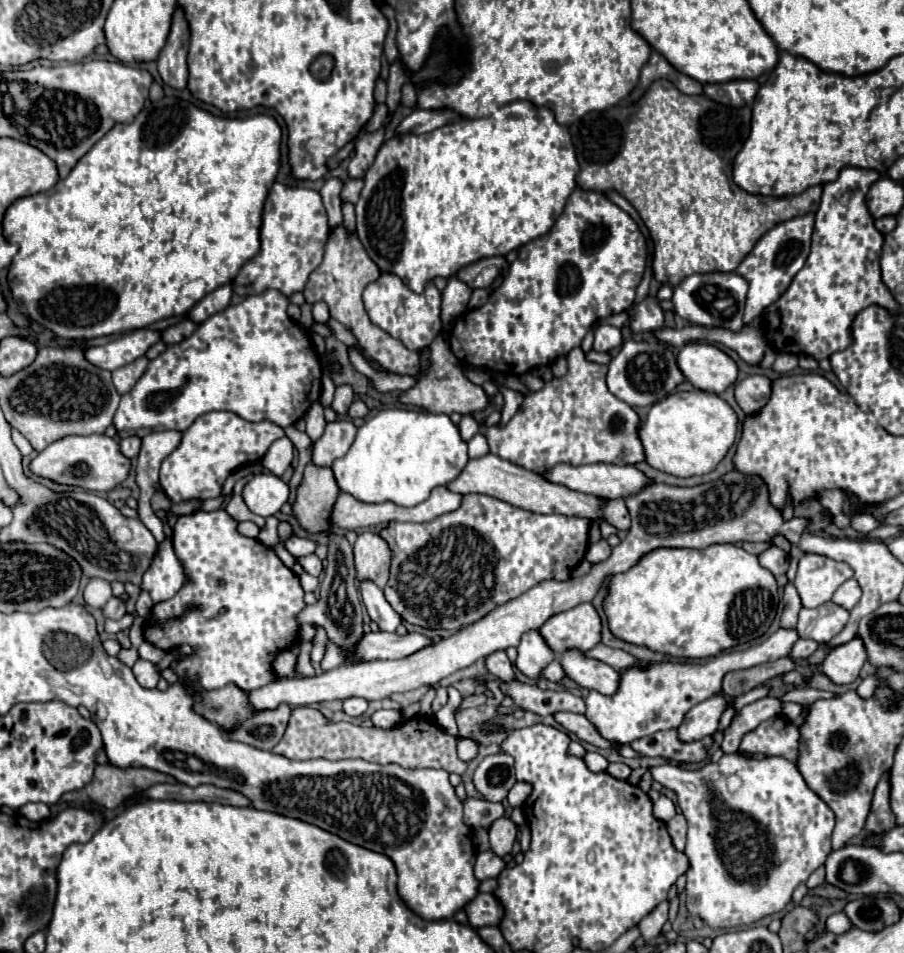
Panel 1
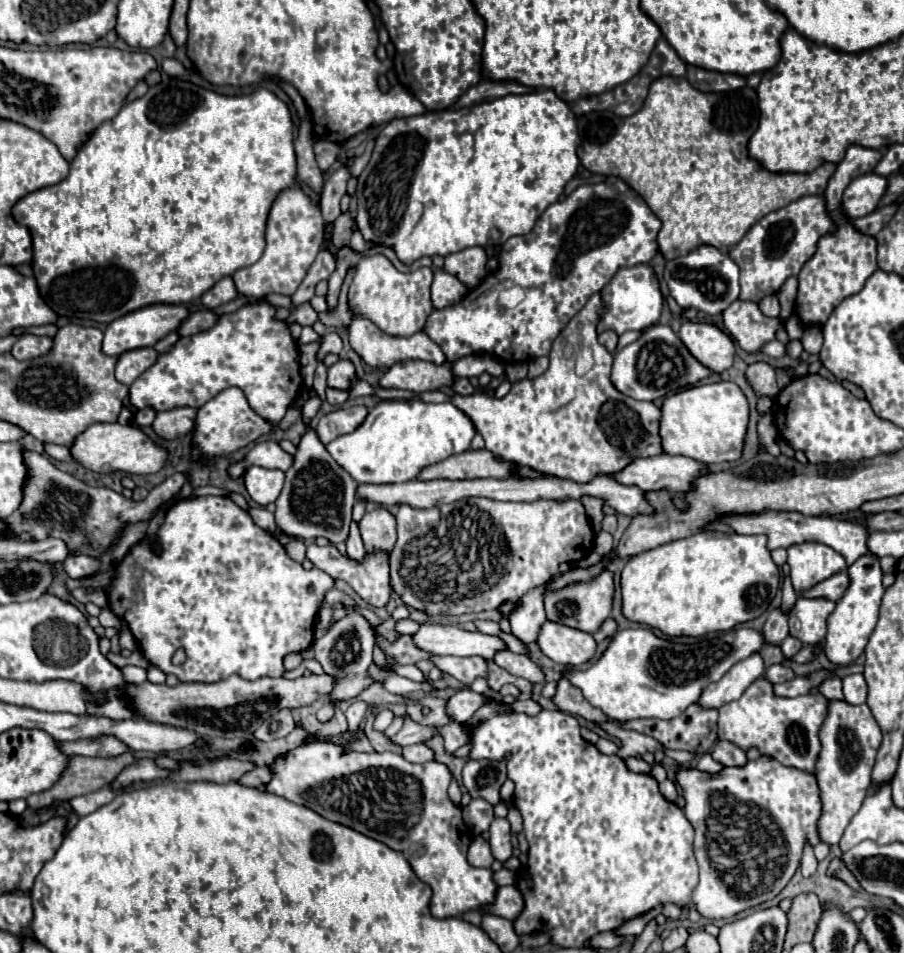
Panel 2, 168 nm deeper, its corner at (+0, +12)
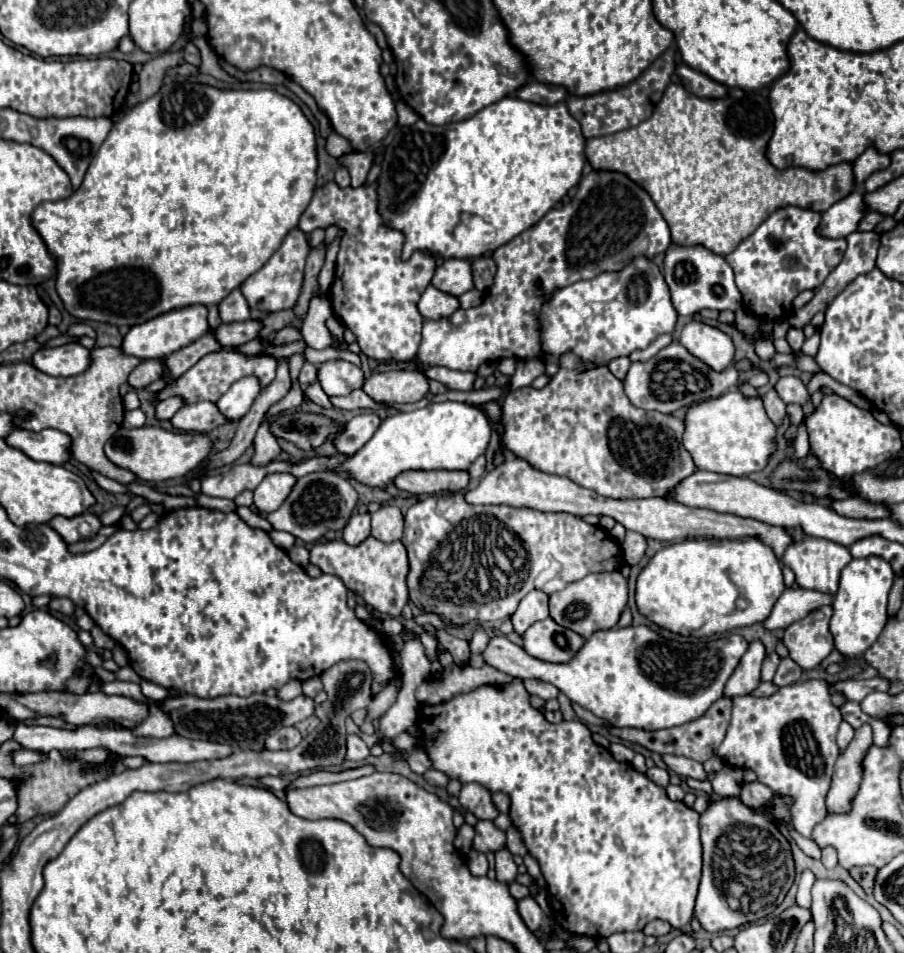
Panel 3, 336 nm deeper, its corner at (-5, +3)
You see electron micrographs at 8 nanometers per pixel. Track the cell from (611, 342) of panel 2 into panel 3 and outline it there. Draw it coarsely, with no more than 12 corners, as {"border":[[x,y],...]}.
{"border":[[628,357],[614,359],[608,365],[616,379],[624,381],[630,359]]}

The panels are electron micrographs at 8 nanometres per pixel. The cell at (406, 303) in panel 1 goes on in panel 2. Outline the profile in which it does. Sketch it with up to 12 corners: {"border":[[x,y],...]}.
{"border":[[377,254],[357,262],[353,312],[385,334],[425,328],[431,268],[399,272]]}

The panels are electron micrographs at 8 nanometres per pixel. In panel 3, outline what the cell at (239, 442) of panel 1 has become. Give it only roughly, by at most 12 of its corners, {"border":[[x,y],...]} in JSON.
{"border":[[246,375],[220,399],[220,411],[232,421],[248,413],[260,395],[260,379]]}

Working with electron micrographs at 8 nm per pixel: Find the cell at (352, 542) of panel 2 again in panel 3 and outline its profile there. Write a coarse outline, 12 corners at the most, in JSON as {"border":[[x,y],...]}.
{"border":[[356,513],[344,527],[346,543],[370,535],[370,513]]}

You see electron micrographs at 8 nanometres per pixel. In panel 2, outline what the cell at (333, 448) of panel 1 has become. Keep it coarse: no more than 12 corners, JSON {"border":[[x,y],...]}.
{"border":[[365,406],[325,414],[317,424],[323,444],[353,432]]}

